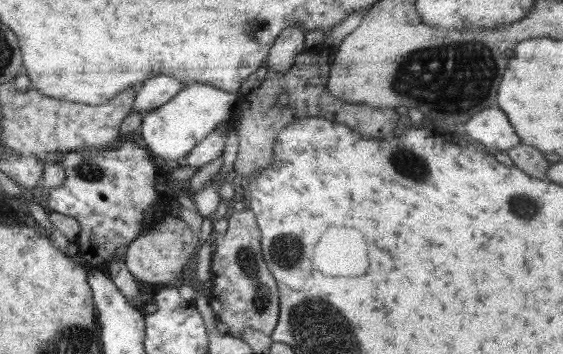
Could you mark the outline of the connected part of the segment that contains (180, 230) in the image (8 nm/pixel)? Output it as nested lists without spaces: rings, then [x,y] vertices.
[[[166,215],[159,223],[146,232],[137,236],[126,250],[123,261],[133,278],[148,284],[167,284],[180,280],[182,270],[189,264],[188,260],[196,254],[199,234],[180,217]]]

